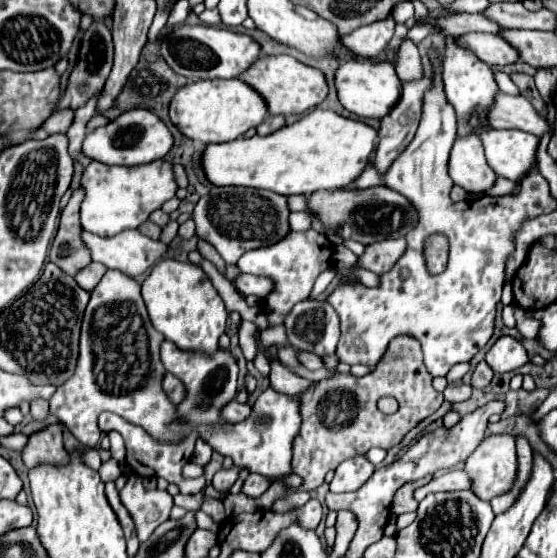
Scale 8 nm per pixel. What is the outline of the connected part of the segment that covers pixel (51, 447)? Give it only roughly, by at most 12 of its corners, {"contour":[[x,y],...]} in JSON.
{"contour":[[55,424],[29,436],[23,450],[27,468],[69,464]]}

